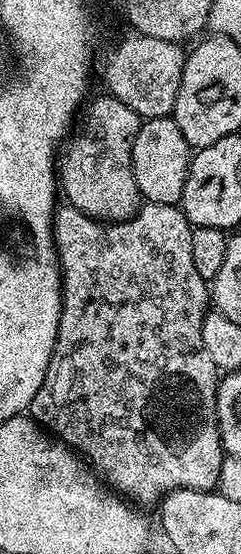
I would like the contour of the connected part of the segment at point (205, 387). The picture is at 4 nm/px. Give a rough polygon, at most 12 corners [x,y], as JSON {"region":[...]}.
{"region":[[63,205],[30,418],[140,508],[218,488],[191,222]]}

